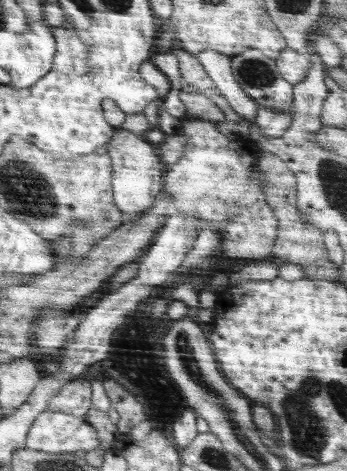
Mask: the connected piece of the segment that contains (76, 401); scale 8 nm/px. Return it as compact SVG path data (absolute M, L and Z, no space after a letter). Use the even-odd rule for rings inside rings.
M86 378L74 379L63 386L52 400L48 400L48 409L87 420L88 410L92 406L91 394L90 380Z

